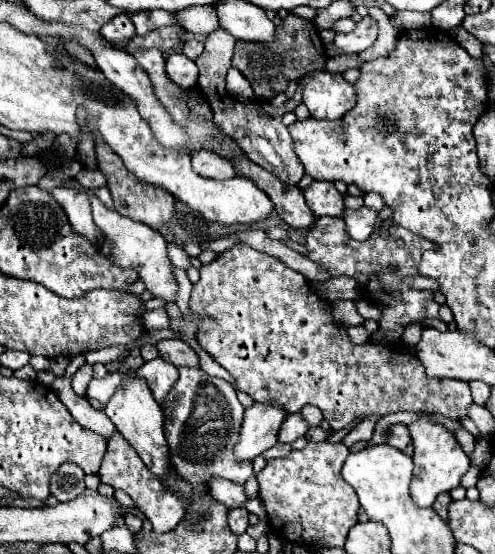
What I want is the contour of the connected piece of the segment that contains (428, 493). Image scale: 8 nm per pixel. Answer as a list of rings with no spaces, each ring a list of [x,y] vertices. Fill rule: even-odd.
[[[419,417],[407,427],[409,427],[413,447],[415,447],[415,453],[413,453],[415,471],[413,471],[413,481],[411,481],[411,497],[419,507],[431,507],[439,493],[459,487],[461,475],[469,469],[471,461],[463,453],[455,435],[447,431],[443,425],[431,421],[429,417]]]

